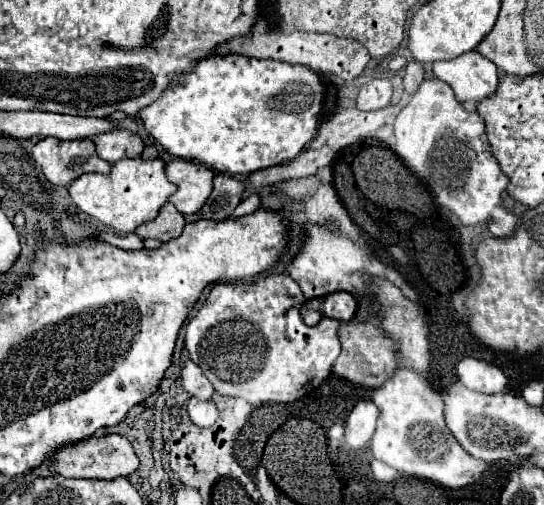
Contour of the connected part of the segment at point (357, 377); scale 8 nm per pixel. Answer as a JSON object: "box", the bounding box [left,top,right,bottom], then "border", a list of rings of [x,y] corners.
{"box":[333,321,397,387],"border":[[[369,321],[369,323],[341,323],[339,327],[339,339],[341,339],[341,355],[337,357],[333,371],[357,385],[363,387],[379,387],[383,385],[383,381],[387,381],[387,377],[391,377],[391,373],[395,373],[397,369],[397,343],[385,335],[377,321]]]}

